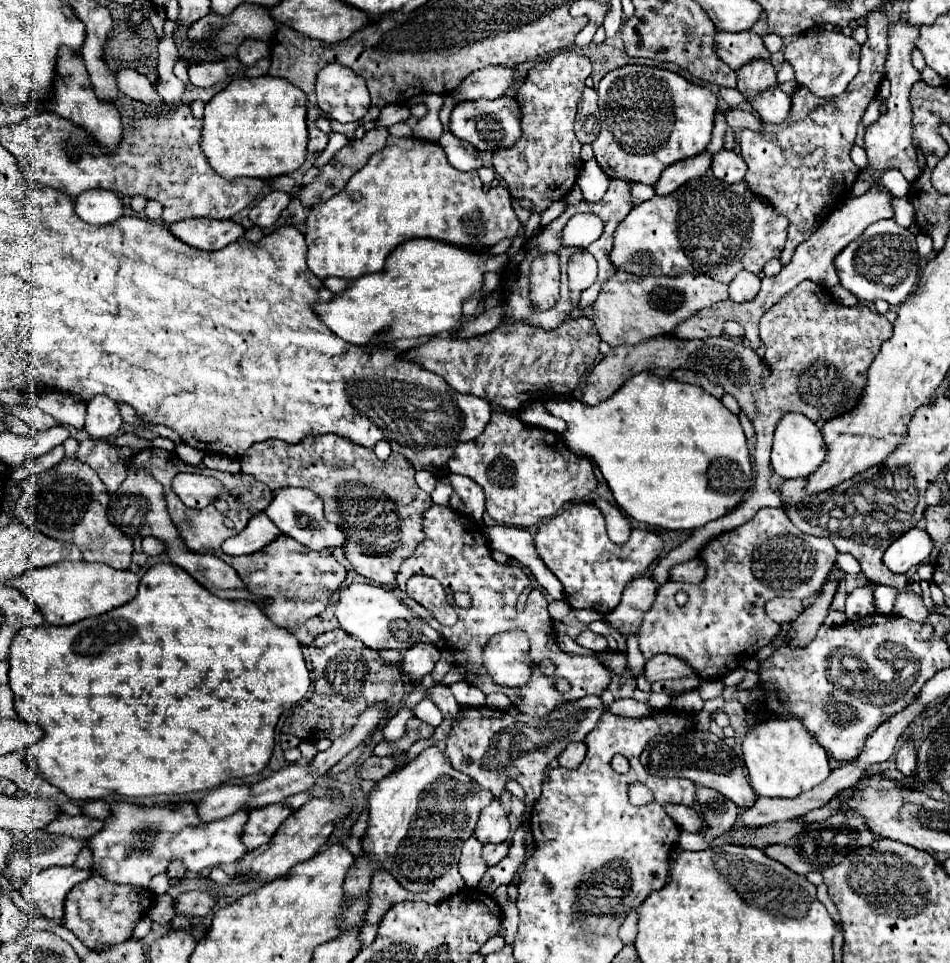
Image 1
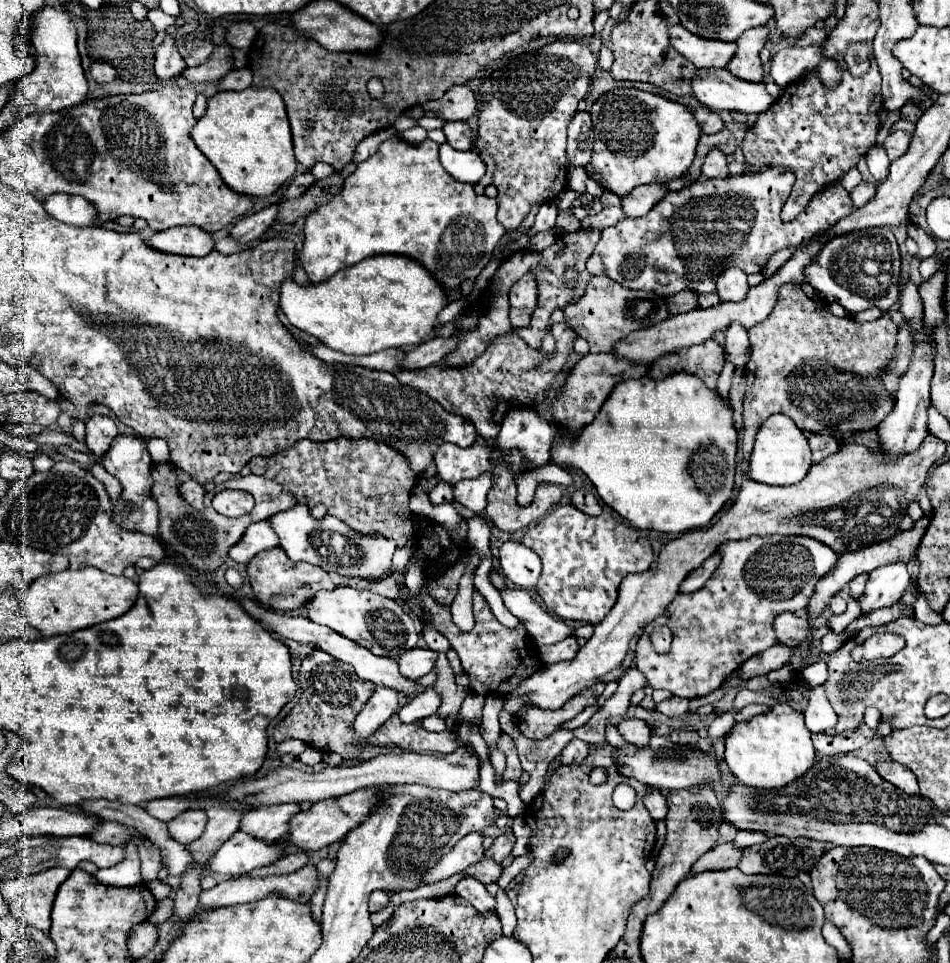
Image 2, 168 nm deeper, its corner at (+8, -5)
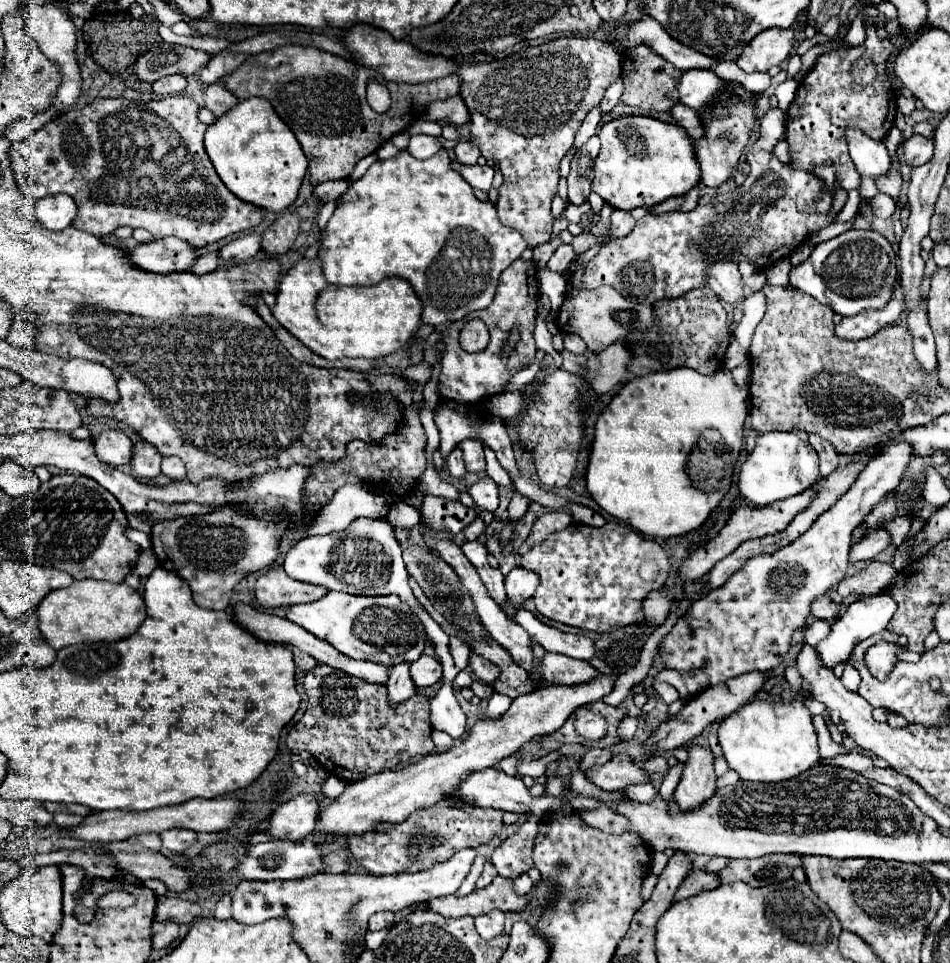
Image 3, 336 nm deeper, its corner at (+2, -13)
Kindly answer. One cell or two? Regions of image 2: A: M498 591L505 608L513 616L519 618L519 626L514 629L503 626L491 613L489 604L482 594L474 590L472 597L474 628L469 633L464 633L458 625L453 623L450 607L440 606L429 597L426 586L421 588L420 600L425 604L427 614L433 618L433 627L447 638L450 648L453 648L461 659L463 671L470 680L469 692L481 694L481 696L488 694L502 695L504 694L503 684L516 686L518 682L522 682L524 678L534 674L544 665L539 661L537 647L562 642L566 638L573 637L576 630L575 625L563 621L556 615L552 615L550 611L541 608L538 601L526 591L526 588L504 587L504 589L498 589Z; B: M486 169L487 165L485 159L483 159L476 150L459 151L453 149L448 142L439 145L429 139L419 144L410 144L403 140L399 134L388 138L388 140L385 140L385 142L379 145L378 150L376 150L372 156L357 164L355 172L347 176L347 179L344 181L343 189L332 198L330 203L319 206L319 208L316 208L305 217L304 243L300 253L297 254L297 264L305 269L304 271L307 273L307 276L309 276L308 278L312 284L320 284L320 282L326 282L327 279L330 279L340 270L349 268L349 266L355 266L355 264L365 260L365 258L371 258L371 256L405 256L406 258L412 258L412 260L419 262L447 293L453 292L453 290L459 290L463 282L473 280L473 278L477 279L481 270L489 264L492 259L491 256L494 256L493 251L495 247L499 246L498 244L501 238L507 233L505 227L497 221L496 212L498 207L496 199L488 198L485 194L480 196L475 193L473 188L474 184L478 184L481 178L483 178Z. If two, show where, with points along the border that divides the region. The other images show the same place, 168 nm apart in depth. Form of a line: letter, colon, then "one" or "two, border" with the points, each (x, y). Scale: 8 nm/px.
A: two, border (520, 623), (523, 625), (524, 633), (537, 646)
B: two, border (440, 145), (438, 158), (442, 167), (456, 179), (473, 185)

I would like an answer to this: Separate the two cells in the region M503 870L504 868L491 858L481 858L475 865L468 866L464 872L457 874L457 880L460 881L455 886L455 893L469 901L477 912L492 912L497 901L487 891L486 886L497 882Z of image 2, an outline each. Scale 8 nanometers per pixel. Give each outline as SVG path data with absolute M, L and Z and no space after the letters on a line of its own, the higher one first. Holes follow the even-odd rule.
M481 858L475 865L468 866L464 872L457 874L457 880L462 880L466 876L472 876L481 884L488 886L489 883L497 882L504 870L500 864L496 864L491 858Z
M472 876L462 878L457 886L455 886L454 890L459 897L469 901L477 912L484 913L495 910L497 901L494 896L487 891L485 885L481 884L478 880L475 880Z

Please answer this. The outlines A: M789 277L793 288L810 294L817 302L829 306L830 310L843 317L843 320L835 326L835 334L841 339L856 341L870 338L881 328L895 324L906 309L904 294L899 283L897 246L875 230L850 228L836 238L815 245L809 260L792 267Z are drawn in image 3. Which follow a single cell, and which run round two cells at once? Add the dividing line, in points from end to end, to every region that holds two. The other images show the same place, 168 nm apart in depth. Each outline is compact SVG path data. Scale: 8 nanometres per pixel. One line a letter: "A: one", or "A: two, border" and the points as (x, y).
A: two, border (898, 281), (893, 286), (888, 302), (879, 309), (863, 309), (858, 313), (843, 317)

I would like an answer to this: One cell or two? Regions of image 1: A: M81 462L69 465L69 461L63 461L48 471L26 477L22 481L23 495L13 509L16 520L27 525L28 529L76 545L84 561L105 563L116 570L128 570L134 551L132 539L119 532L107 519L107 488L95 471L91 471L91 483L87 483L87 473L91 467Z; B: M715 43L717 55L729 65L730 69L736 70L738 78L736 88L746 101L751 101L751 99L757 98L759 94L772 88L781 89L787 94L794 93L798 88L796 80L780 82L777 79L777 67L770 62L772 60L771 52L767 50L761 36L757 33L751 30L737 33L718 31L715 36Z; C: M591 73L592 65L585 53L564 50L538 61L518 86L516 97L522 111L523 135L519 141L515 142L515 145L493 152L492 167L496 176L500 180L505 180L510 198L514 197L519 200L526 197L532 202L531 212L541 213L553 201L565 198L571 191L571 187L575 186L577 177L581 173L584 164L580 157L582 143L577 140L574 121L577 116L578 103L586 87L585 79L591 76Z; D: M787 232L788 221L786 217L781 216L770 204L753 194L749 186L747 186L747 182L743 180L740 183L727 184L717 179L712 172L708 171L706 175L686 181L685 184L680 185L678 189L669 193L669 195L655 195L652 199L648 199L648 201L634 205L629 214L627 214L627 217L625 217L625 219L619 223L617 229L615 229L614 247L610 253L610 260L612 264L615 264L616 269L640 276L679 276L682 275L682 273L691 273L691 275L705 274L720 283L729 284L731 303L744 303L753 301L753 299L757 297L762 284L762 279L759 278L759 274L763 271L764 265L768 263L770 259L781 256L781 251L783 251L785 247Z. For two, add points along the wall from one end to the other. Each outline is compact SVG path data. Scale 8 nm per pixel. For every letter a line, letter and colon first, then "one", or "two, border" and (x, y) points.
A: one
B: two, border (769, 61), (762, 59), (750, 60), (736, 70)
C: one
D: two, border (758, 276), (754, 272), (743, 269), (727, 283)

